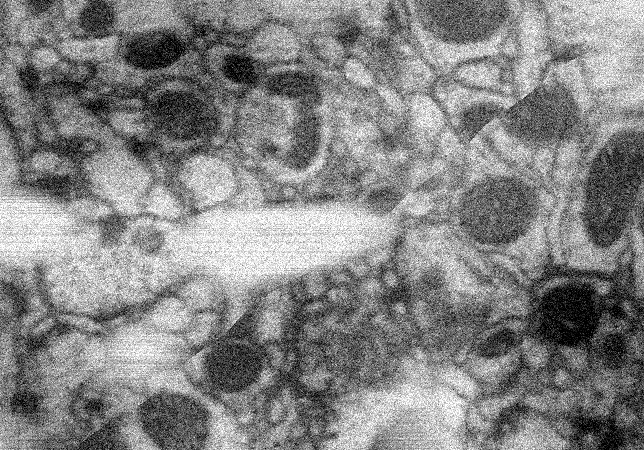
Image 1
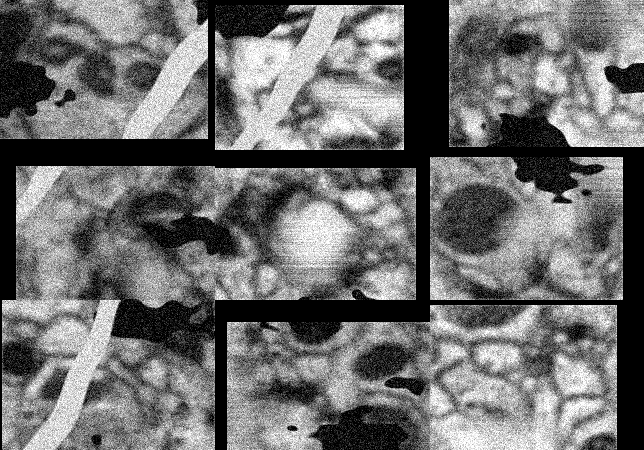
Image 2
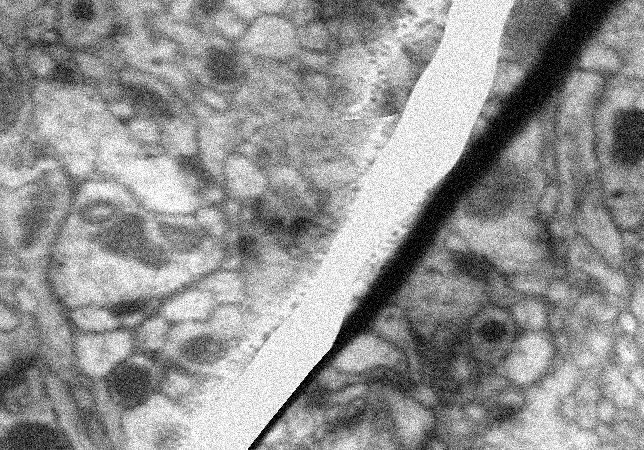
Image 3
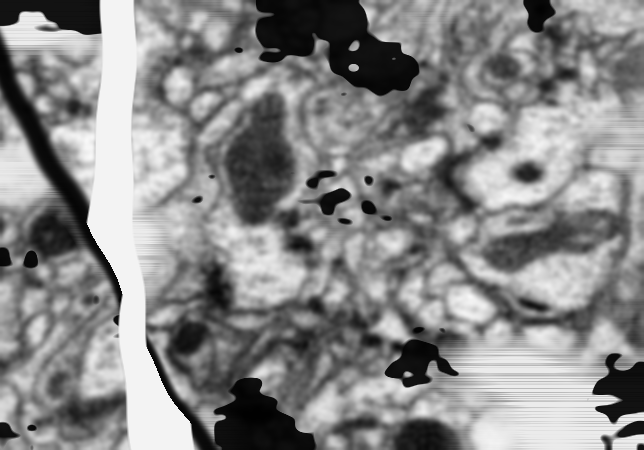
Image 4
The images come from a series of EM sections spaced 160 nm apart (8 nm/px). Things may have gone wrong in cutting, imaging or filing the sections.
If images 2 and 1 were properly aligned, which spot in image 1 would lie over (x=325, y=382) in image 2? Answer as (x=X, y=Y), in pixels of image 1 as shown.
(x=106, y=69)

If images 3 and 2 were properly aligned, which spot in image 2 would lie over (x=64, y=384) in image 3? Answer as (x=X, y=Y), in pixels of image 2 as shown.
(x=224, y=87)

